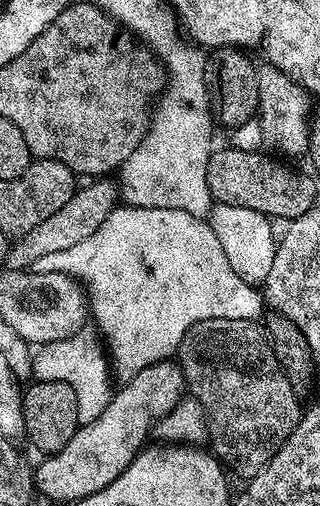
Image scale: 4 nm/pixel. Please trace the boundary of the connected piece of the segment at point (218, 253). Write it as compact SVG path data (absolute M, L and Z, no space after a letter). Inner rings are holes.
M118 205L86 241L78 241L71 249L38 257L35 270L69 275L80 284L91 322L102 336L111 374L115 378L117 375L121 384L130 382L148 366L171 360L177 354L182 337L198 321L259 320L266 311L261 292L238 277L226 261L225 250L214 237L211 225L203 218L178 209Z

